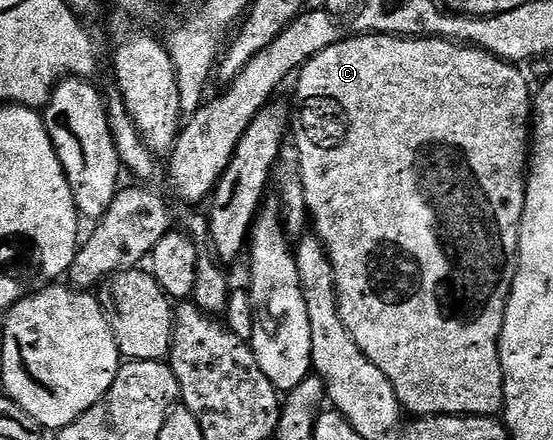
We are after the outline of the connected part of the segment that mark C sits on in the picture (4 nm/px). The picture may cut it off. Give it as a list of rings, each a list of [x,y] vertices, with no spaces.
[[[358,34],[353,38],[341,40],[336,46],[328,46],[328,50],[320,50],[312,59],[307,60],[297,73],[298,89],[292,99],[292,144],[299,152],[300,174],[303,178],[304,202],[309,219],[312,221],[313,231],[319,240],[326,246],[330,255],[332,268],[336,274],[336,294],[338,295],[338,309],[344,326],[360,346],[360,350],[380,370],[384,370],[384,378],[392,382],[392,390],[396,390],[398,401],[402,403],[411,417],[425,418],[427,416],[492,416],[497,417],[503,411],[506,395],[504,394],[504,378],[502,377],[502,363],[498,353],[500,334],[504,326],[506,303],[510,297],[510,287],[514,281],[514,271],[518,265],[518,235],[520,222],[526,205],[526,181],[528,179],[528,157],[532,152],[532,88],[526,81],[517,63],[502,60],[491,52],[482,48],[471,48],[468,44],[459,44],[453,40],[440,40],[437,38],[419,38],[416,36],[375,36],[373,34]]]

